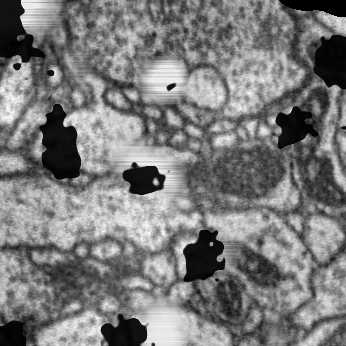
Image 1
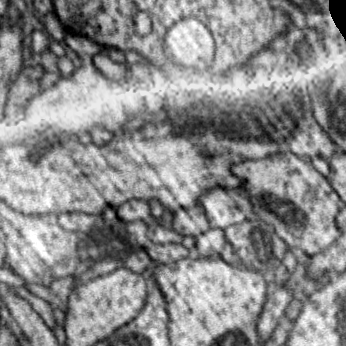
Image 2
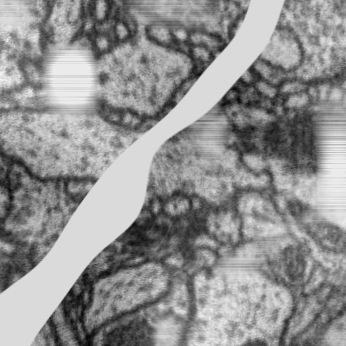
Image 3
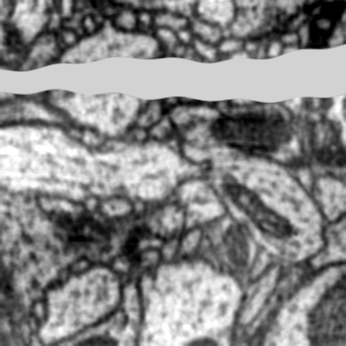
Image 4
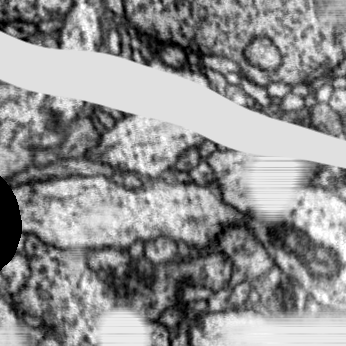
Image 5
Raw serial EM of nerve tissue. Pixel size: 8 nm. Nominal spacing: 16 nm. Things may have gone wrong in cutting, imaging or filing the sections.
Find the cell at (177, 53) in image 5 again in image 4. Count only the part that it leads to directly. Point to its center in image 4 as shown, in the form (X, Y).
(126, 19)

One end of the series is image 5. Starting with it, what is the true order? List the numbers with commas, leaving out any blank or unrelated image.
5, 4, 3, 1, 2

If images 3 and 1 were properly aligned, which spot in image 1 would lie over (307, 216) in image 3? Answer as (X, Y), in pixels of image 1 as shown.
(235, 250)

